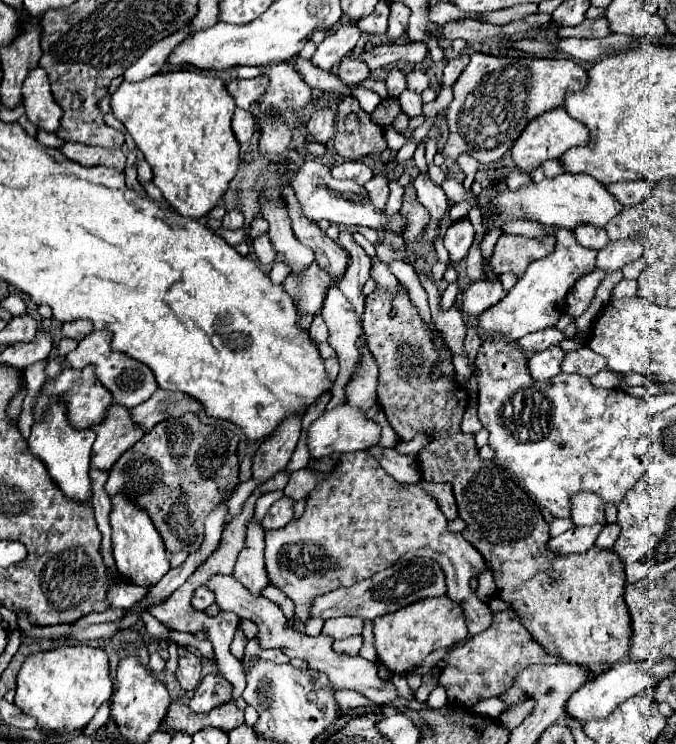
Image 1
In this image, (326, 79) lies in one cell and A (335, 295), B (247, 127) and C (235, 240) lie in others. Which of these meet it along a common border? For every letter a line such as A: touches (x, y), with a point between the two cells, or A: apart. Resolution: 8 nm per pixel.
A: apart
B: apart
C: apart

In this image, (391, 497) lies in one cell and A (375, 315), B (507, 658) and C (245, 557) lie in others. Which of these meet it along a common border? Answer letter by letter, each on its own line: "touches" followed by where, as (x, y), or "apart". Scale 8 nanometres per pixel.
A: touches (475, 548)
B: touches (487, 627)
C: touches (264, 558)

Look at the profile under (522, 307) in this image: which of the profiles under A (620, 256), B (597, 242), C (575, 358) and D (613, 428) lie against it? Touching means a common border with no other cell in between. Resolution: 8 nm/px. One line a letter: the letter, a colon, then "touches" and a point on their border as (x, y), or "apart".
A: touches (595, 260)
B: touches (582, 244)
C: apart
D: touches (500, 336)

